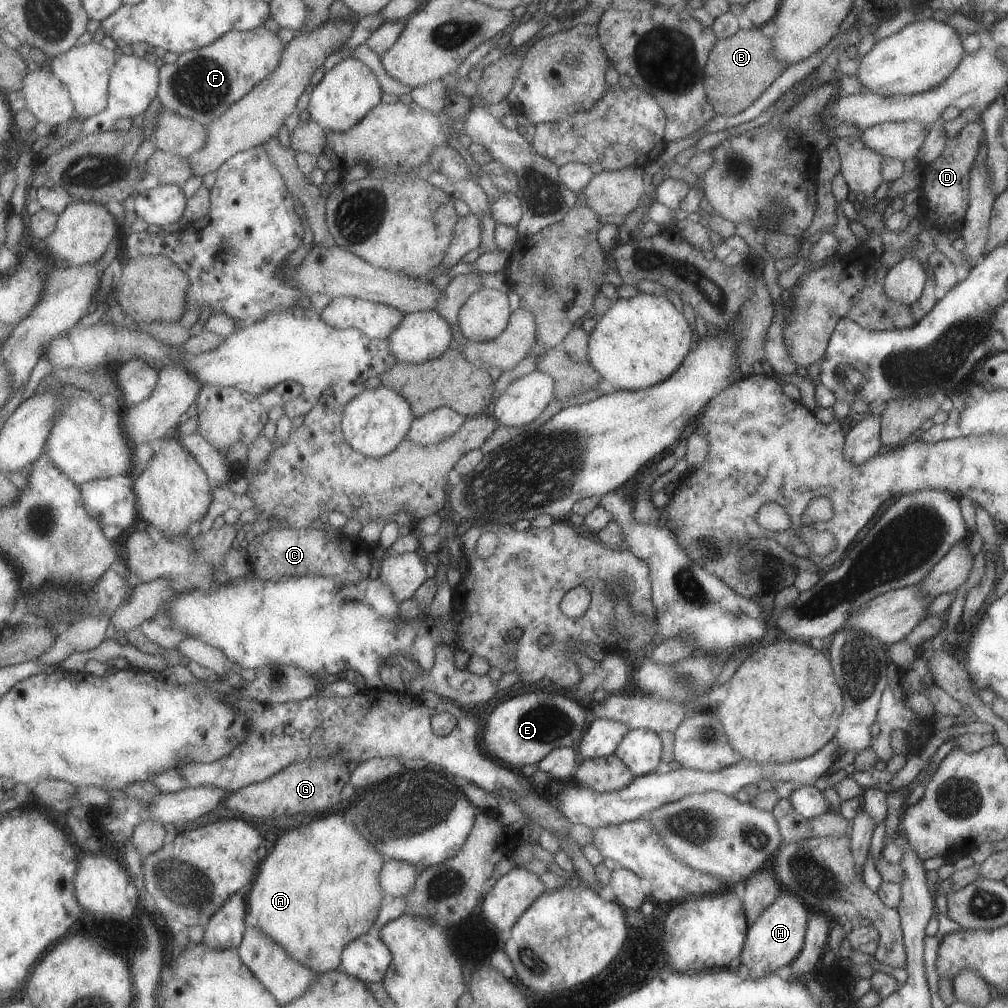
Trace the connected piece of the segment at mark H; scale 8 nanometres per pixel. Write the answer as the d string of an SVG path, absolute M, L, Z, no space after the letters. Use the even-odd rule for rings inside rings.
M782 888L772 903L764 908L757 920L746 929L746 937L740 952L740 964L752 979L761 979L773 973L779 966L789 965L799 954L804 943L804 934L810 910L797 895Z

